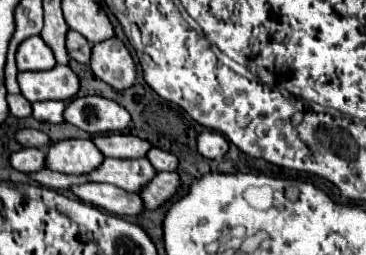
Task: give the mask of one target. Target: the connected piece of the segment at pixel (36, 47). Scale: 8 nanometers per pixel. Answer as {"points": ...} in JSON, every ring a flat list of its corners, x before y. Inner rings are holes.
{"points":[[30,37,20,45,16,53,16,63,18,71,44,71,56,65,56,59,52,49,48,49,48,45,44,45,40,37]]}

